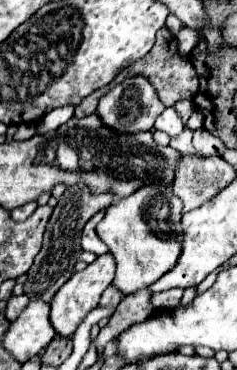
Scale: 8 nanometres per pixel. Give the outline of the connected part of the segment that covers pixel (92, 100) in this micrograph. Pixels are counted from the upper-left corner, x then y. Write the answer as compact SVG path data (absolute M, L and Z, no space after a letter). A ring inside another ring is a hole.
M100 88L100 90L96 90L94 94L90 94L78 108L76 108L76 112L74 112L74 116L76 118L84 118L86 114L92 114L92 112L96 112L96 106L98 106L98 100L108 92L110 88Z

